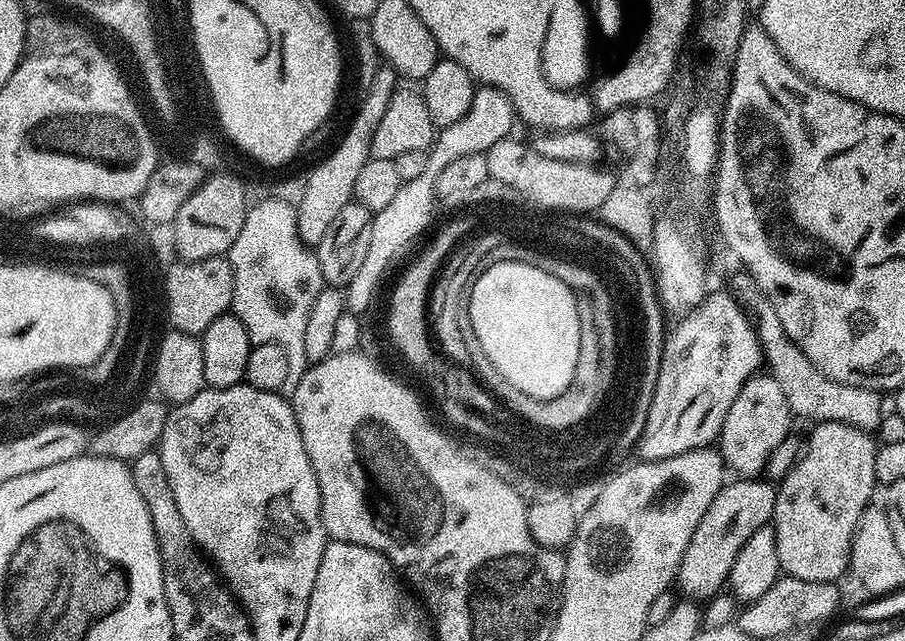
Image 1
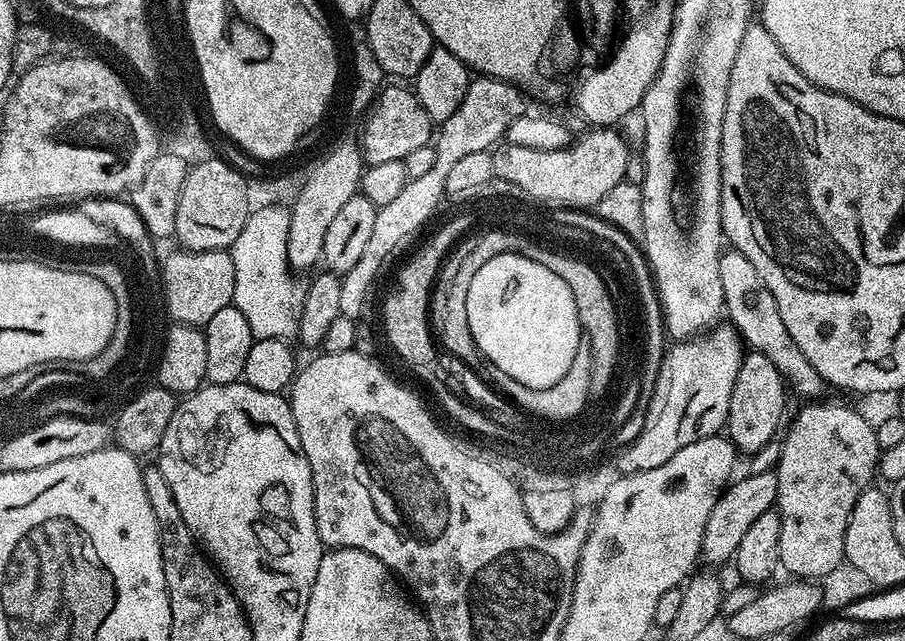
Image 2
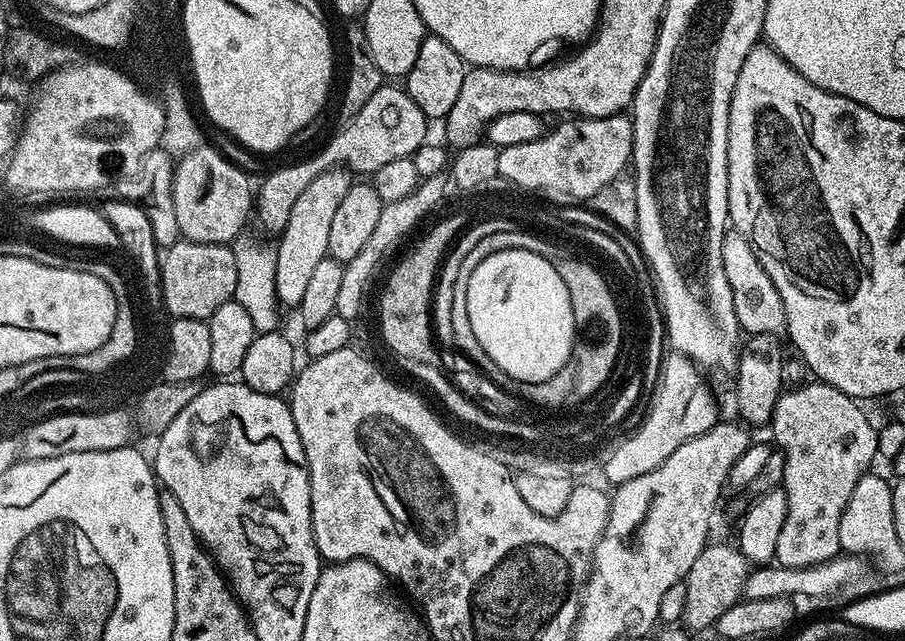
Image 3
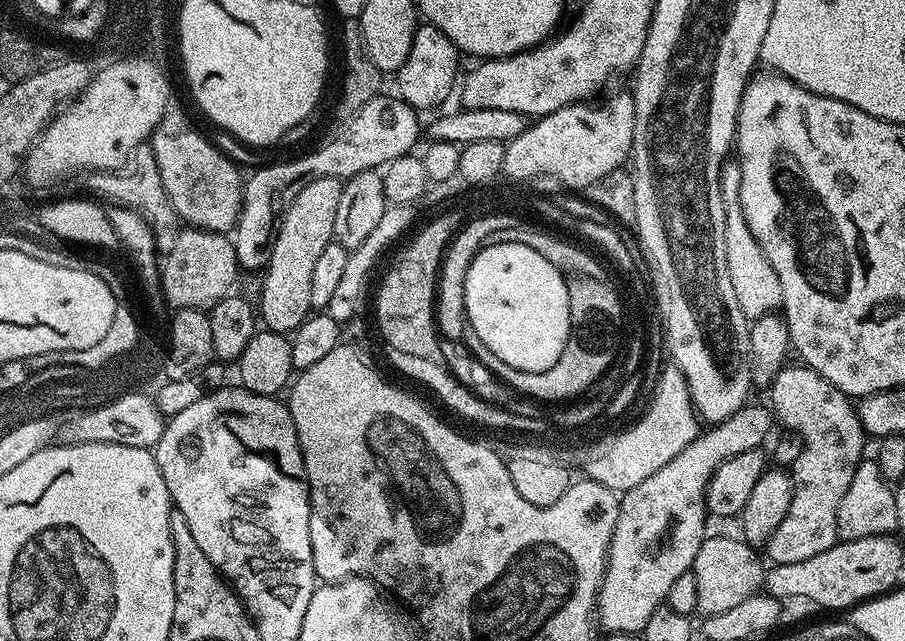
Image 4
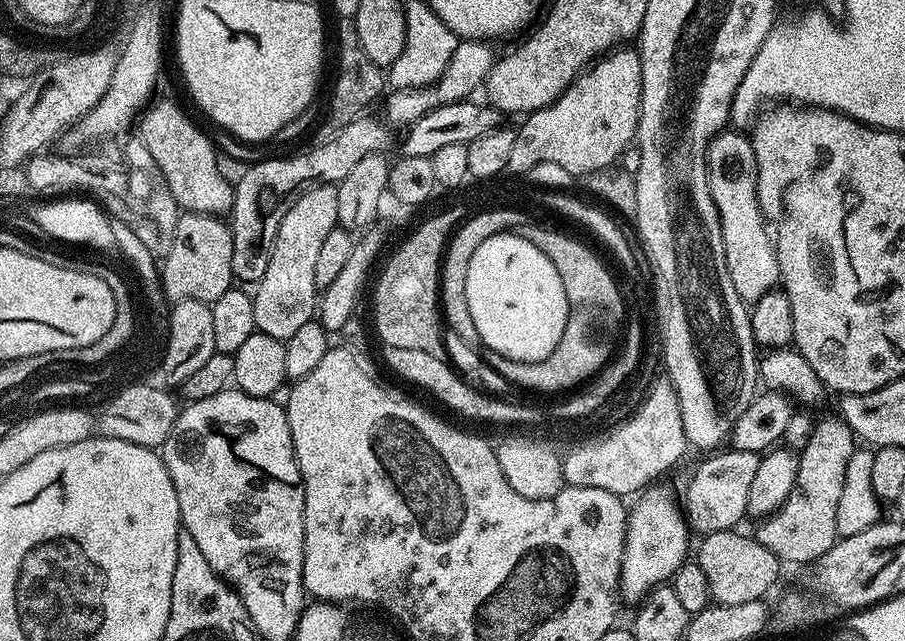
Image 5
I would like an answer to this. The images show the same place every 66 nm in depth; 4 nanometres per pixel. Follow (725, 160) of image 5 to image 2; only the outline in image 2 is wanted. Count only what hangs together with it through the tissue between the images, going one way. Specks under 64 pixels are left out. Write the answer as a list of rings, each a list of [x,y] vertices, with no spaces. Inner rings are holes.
[[[735,250],[723,253],[718,262],[718,274],[722,277],[722,294],[724,310],[733,328],[740,334],[741,341],[749,349],[764,352],[774,366],[778,366],[780,377],[785,385],[792,388],[804,398],[820,398],[826,385],[824,379],[810,366],[808,359],[798,350],[794,338],[790,338],[790,330],[786,330],[786,322],[782,322],[782,314],[778,314],[778,302],[774,302],[774,294],[770,294],[766,282],[754,270],[754,262],[746,258],[746,254]]]

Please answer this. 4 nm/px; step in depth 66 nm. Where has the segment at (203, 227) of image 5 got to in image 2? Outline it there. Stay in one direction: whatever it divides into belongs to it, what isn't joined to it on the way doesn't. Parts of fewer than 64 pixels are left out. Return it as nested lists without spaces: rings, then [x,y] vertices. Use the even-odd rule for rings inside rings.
[[[173,250],[170,258],[163,262],[159,269],[159,283],[163,289],[164,311],[169,321],[177,324],[189,324],[198,329],[218,314],[218,310],[226,310],[226,306],[233,304],[234,298],[234,258],[231,251],[202,250],[189,252],[187,250]]]

